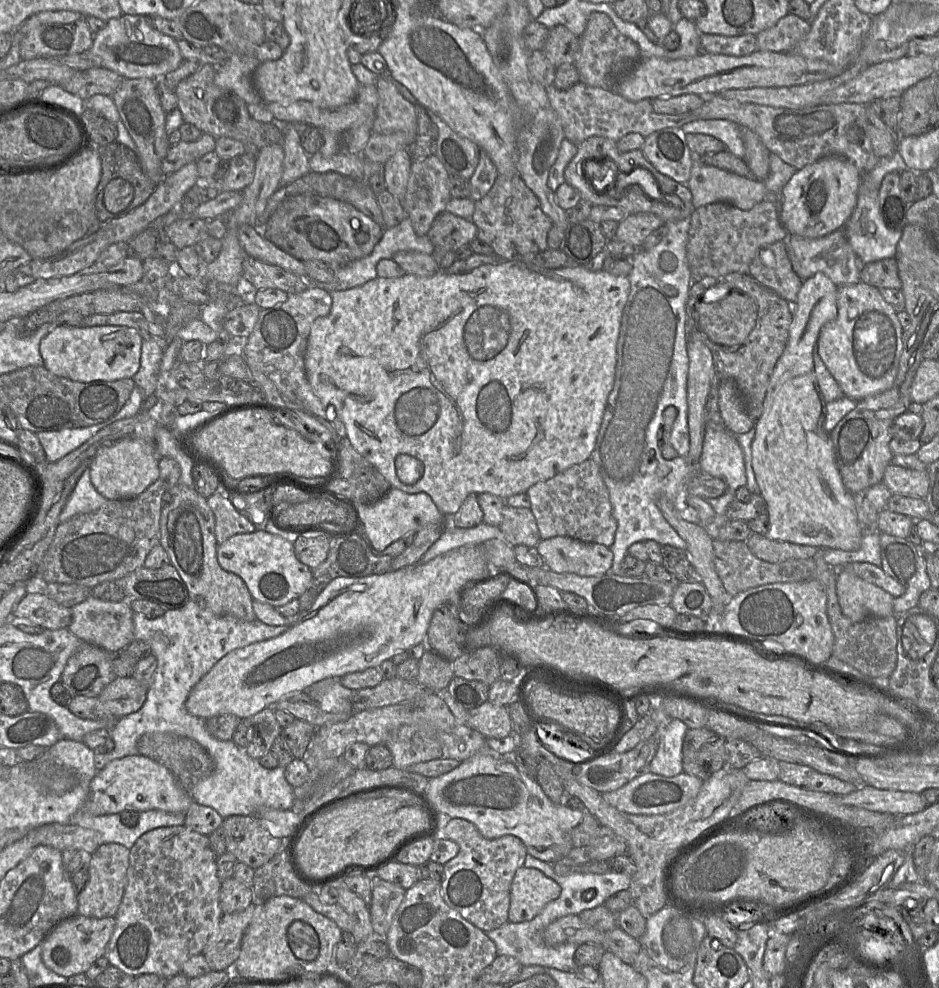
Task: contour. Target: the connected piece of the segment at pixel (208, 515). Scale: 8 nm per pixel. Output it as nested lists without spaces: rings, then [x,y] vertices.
[[[180,483],[169,491],[172,491],[172,500],[161,510],[159,540],[170,564],[185,583],[190,600],[216,615],[230,615],[249,622],[256,620],[253,598],[245,582],[238,575],[224,570],[218,563],[215,517],[207,499],[195,488]]]

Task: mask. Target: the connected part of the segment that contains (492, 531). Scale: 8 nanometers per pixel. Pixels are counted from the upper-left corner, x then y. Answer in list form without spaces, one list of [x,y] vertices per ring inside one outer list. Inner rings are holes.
[[[446,517],[441,537],[416,564],[425,564],[437,556],[464,546],[482,545],[490,539],[504,540],[504,534],[498,527],[483,522],[472,528],[456,528],[451,525],[450,517]]]

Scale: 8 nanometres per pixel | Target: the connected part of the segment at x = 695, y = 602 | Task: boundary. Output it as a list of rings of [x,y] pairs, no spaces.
[[[701,581],[676,582],[670,606],[677,614],[688,614],[707,620],[712,601]]]

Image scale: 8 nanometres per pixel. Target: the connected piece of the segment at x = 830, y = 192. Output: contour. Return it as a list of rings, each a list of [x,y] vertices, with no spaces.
[[[828,156],[798,170],[782,190],[780,222],[789,235],[820,238],[843,228],[856,203],[862,174],[847,159]]]

